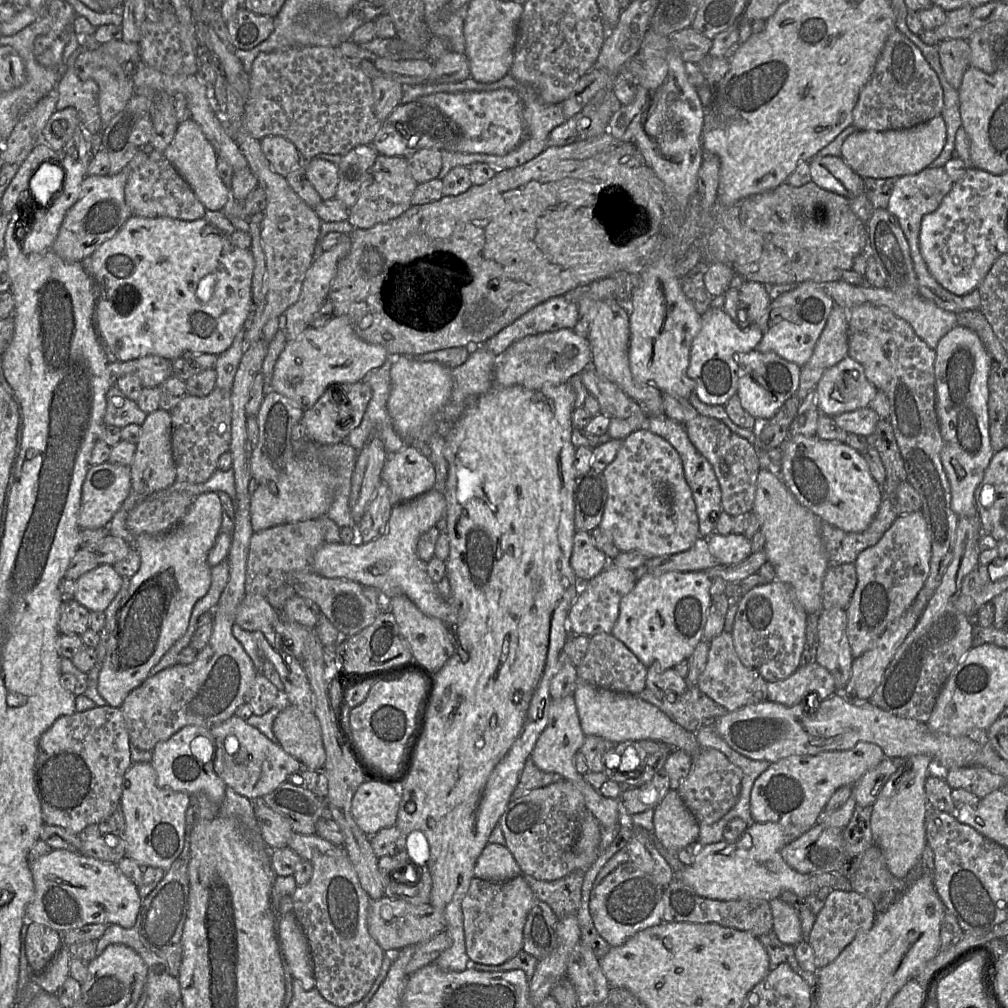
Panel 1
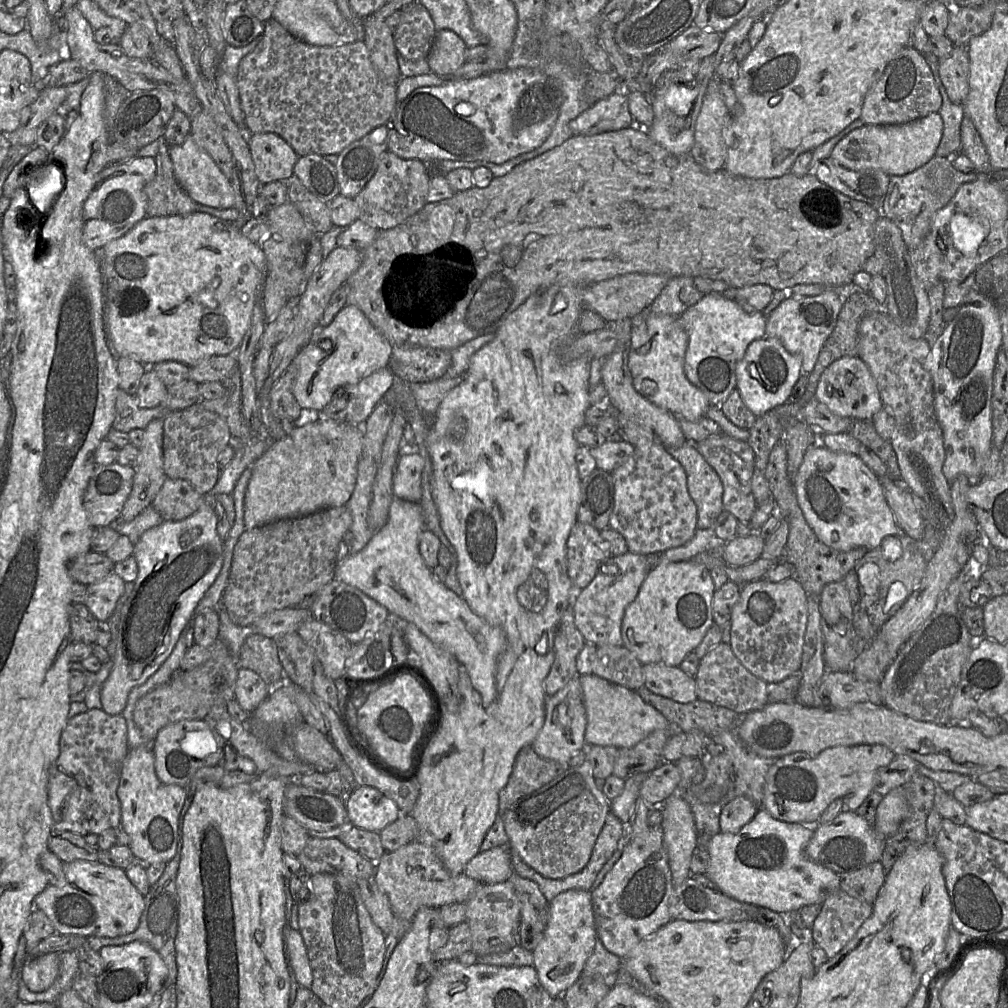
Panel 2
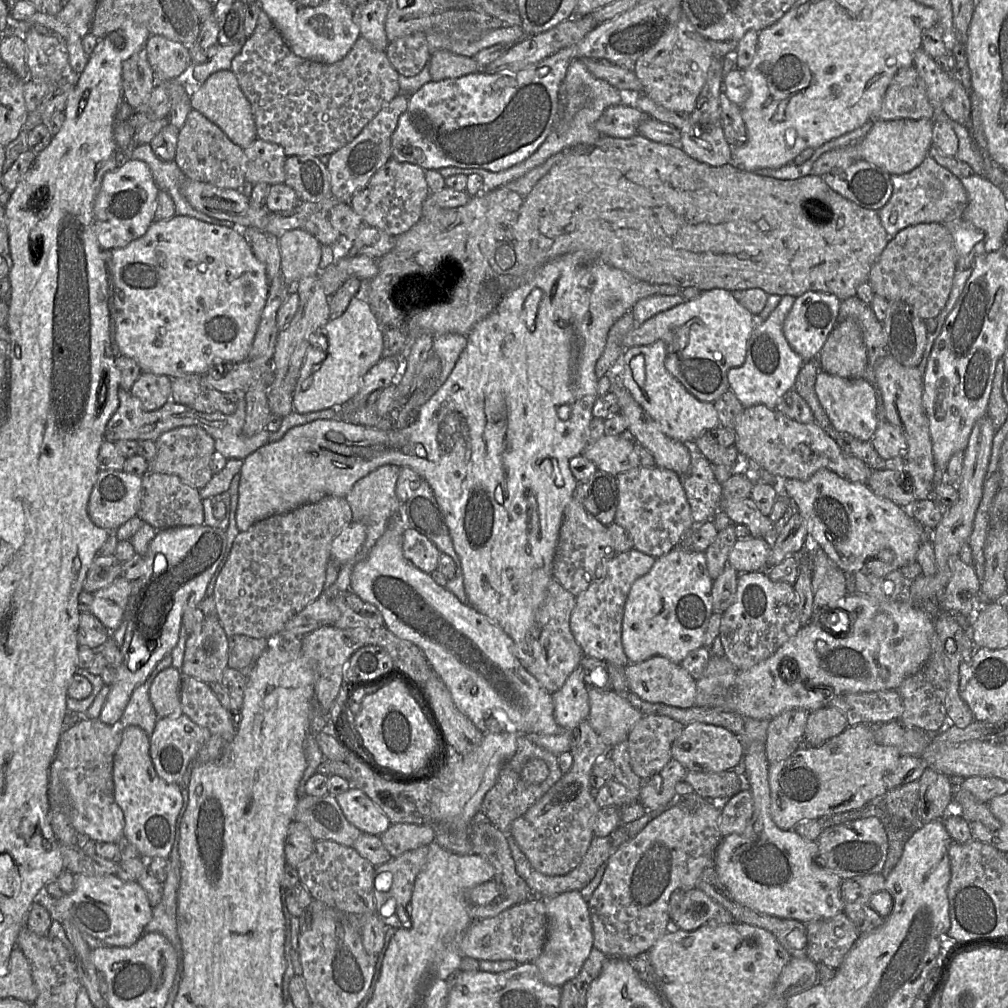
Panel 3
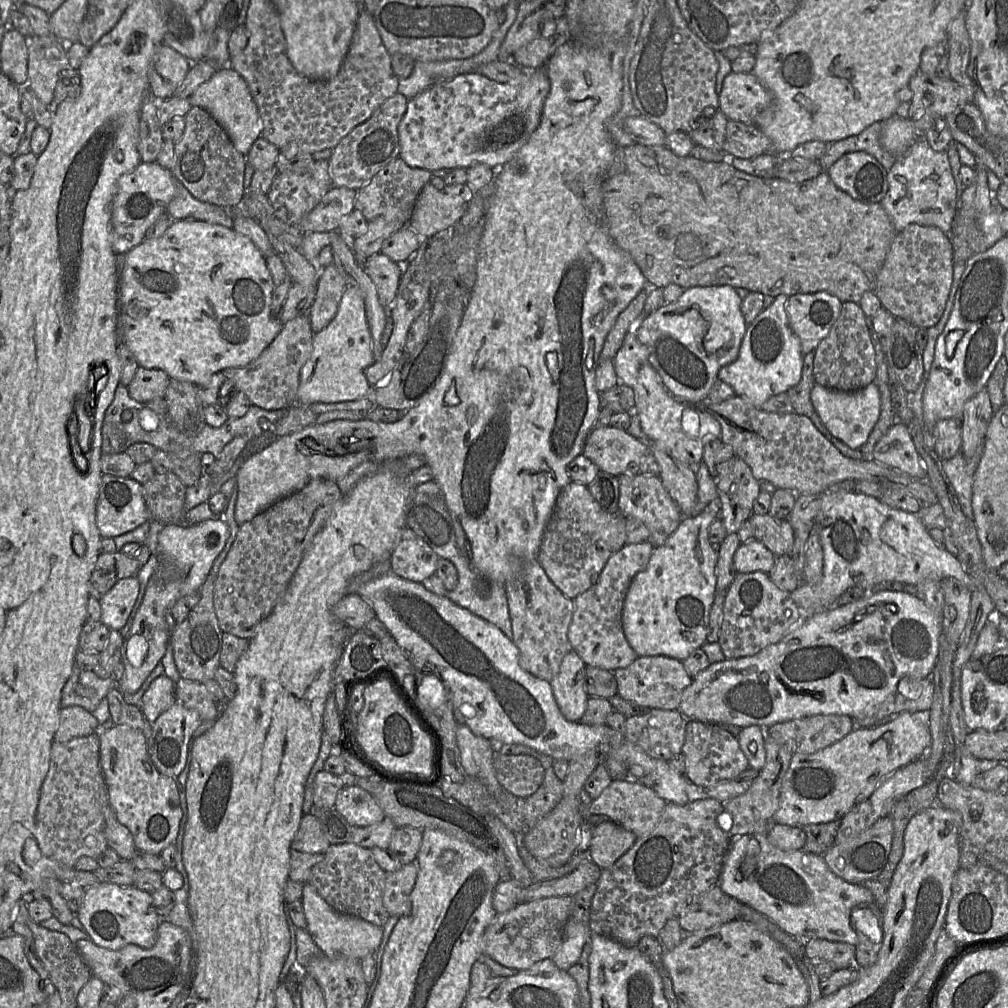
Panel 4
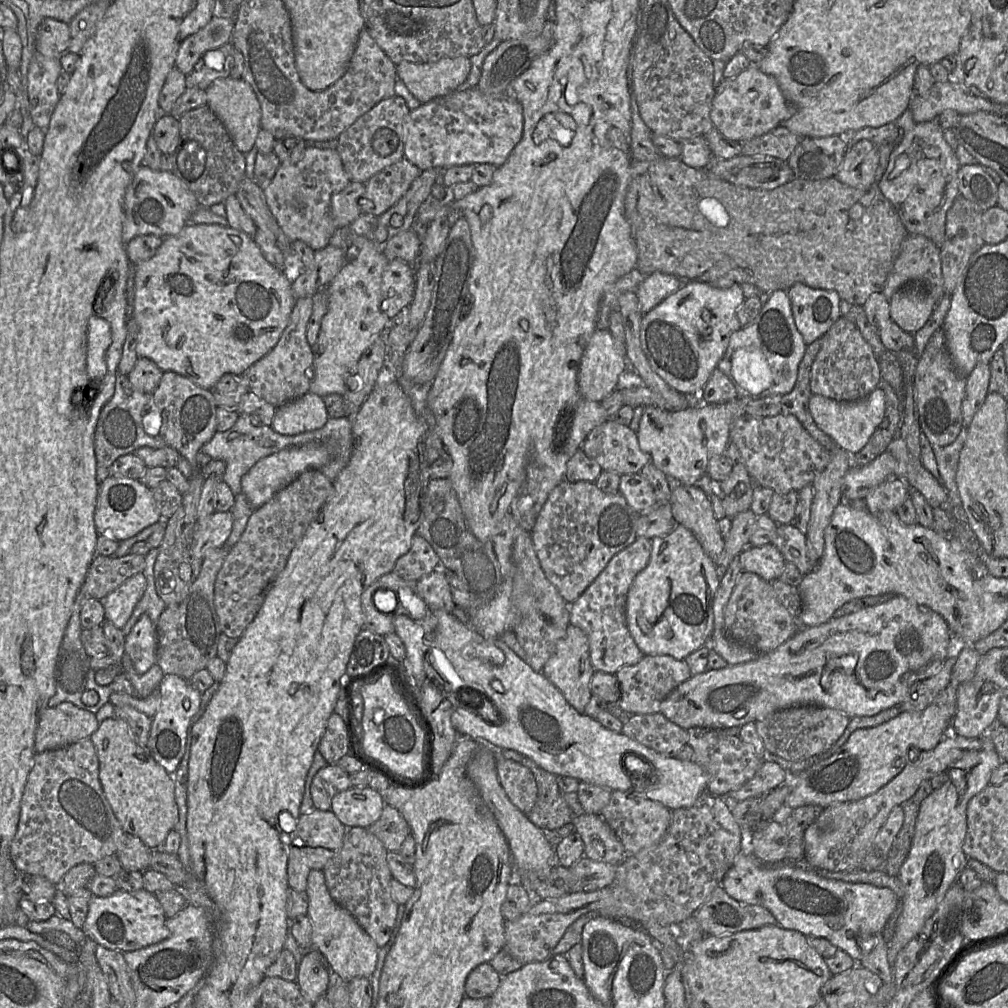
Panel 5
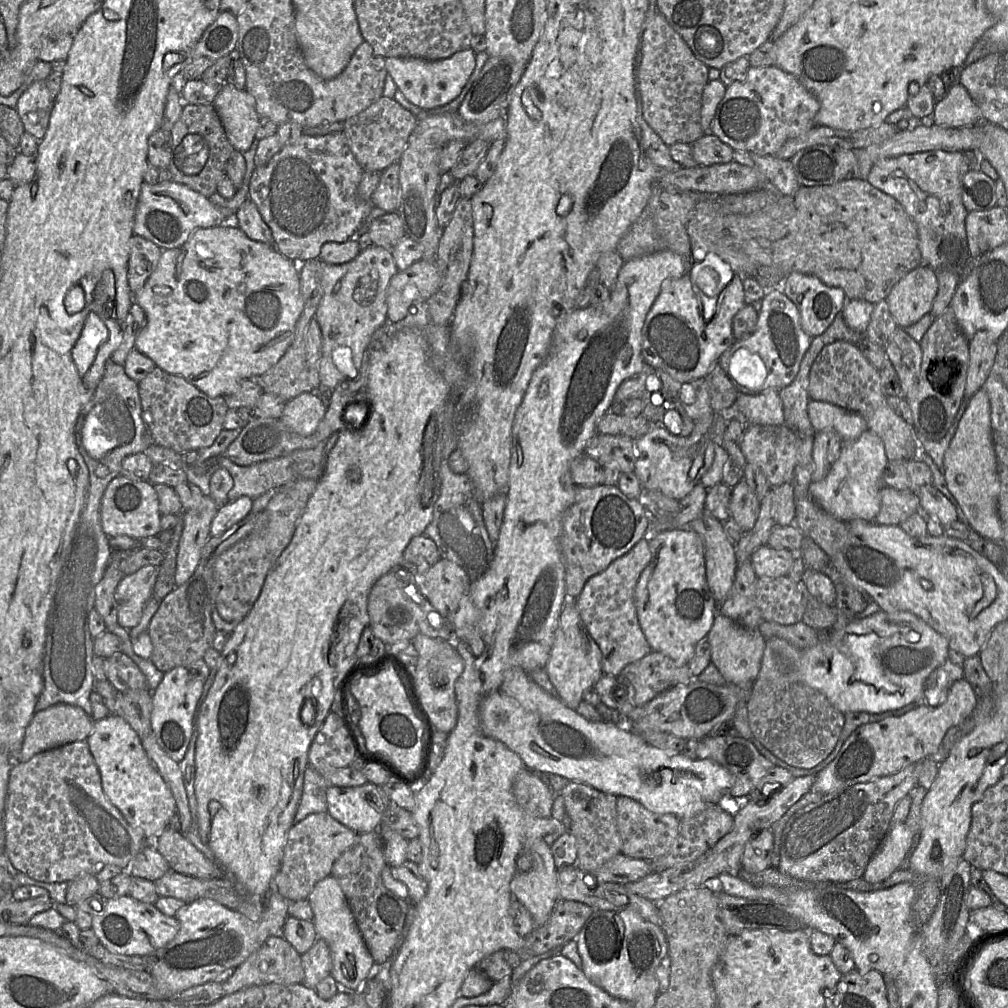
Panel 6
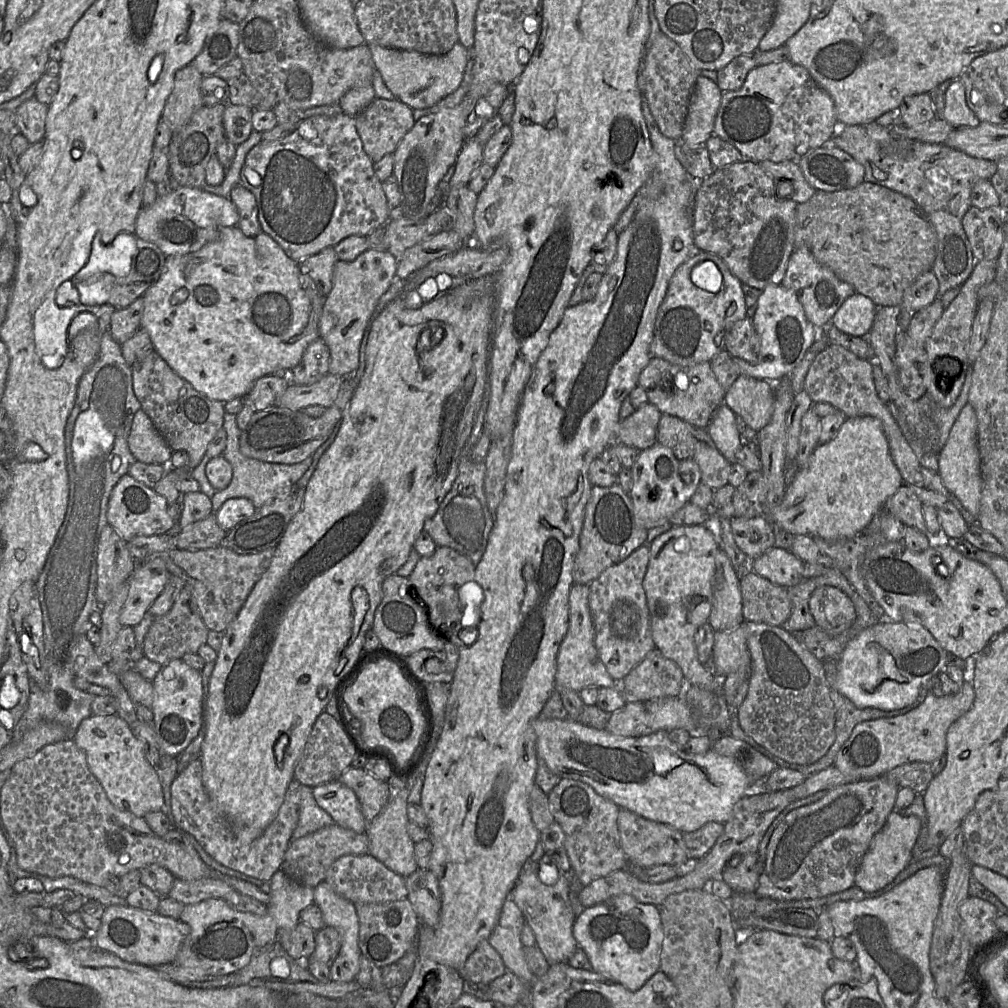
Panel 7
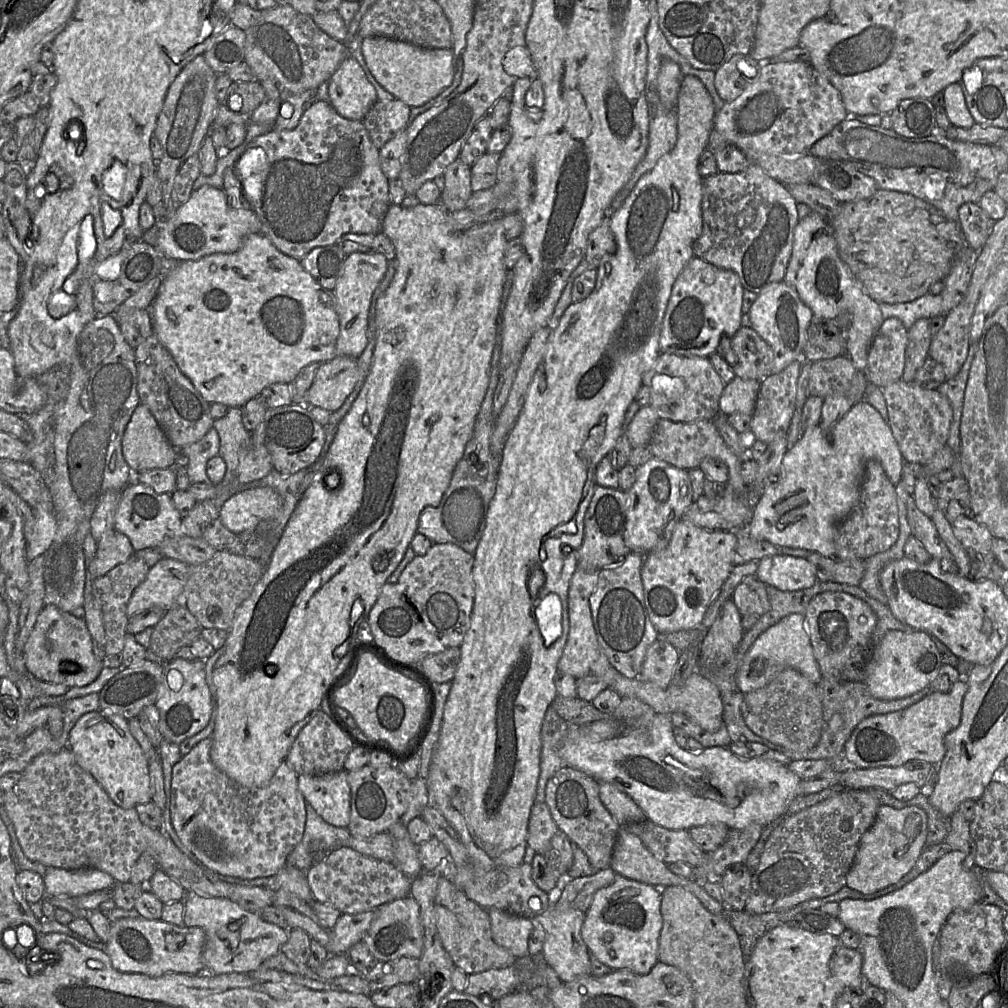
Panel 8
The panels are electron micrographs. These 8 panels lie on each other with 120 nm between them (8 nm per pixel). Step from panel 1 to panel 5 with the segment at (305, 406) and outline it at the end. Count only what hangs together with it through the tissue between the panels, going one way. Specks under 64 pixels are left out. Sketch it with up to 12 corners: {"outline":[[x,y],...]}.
{"outline":[[365,243],[327,285],[309,392],[348,391],[389,329],[383,251]]}

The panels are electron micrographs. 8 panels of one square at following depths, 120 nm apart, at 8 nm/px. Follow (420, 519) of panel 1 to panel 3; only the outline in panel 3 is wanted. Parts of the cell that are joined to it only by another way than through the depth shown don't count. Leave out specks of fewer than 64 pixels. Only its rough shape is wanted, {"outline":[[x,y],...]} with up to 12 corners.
{"outline":[[404,505],[351,591],[483,734],[557,734],[511,637],[405,558]]}

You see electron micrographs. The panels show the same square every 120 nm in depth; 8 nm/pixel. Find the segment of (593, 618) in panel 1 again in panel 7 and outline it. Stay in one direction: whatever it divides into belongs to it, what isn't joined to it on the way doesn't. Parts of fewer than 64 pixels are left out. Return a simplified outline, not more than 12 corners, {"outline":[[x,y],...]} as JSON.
{"outline":[[649,545],[589,584],[594,644],[614,680],[655,648]]}

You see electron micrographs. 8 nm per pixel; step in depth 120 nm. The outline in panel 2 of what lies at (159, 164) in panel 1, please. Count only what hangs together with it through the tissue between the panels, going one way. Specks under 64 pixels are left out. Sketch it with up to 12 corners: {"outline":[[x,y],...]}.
{"outline":[[175,178],[146,184],[146,217],[188,215],[199,204]]}

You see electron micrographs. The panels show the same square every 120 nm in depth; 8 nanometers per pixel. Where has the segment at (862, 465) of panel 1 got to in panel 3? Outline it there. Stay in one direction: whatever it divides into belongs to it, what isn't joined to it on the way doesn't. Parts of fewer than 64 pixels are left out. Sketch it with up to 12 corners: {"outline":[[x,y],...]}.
{"outline":[[822,468],[776,478],[808,537],[845,574],[932,537],[867,484]]}

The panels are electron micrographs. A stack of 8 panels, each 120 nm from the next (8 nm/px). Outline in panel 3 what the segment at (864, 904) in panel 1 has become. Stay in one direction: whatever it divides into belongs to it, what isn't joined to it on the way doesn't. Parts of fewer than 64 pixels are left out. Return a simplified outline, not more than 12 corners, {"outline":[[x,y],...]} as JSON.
{"outline":[[844,912],[807,923],[806,956],[838,969],[860,933]]}

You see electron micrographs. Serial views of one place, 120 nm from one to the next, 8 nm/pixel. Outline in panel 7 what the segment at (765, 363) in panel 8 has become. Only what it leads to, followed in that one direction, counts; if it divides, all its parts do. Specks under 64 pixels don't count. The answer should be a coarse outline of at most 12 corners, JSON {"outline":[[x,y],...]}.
{"outline":[[747,316],[730,328],[726,350],[749,363],[760,339]]}

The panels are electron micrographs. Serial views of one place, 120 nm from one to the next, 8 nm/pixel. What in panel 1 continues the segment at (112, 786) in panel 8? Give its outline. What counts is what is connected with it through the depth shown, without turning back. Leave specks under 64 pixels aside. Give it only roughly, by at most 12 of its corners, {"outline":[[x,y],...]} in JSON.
{"outline":[[131,764],[120,805],[125,857],[168,870],[183,849],[190,796]]}

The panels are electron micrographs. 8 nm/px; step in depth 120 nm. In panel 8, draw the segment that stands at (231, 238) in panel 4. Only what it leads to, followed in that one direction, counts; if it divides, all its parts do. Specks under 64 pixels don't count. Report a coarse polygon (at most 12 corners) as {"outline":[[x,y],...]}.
{"outline":[[262,233],[149,307],[203,399],[242,408],[336,356],[332,290]]}

